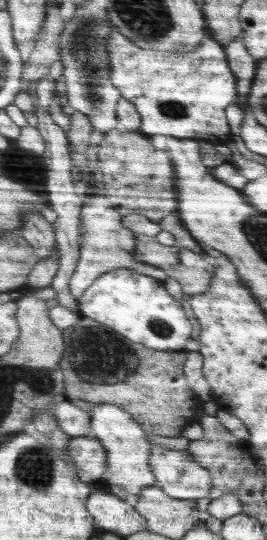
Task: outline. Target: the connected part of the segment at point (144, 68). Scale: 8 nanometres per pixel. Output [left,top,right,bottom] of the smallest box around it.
[109,25,235,142]

